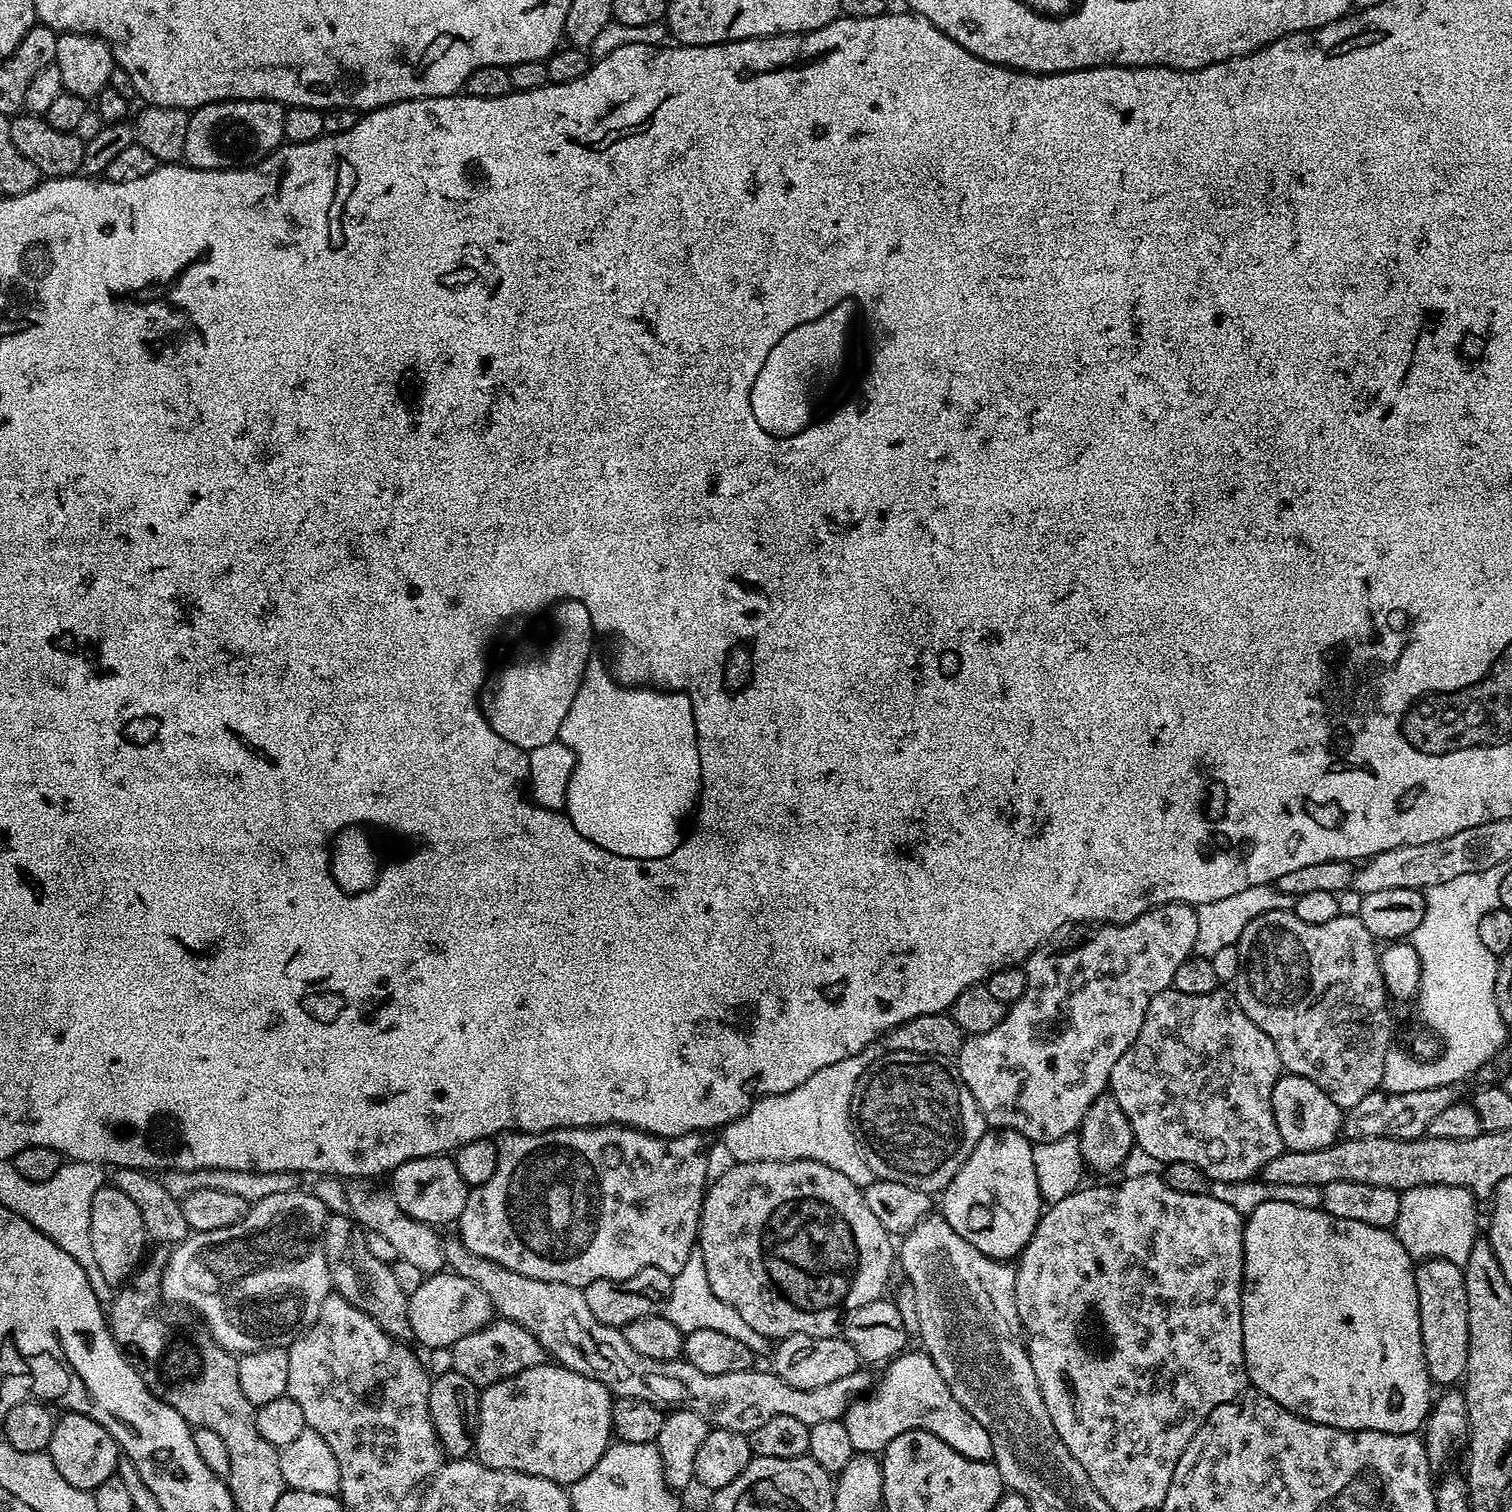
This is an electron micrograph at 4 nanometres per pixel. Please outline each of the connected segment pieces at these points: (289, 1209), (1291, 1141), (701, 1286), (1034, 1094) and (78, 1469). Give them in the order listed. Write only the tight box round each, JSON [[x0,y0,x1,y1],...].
[[160,1190,332,1353],[1272,1074,1342,1151],[666,1250,769,1354],[958,904,1198,1145],[48,1411,122,1489]]

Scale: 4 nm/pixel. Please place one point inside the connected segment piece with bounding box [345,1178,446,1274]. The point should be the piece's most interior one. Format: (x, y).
(373, 1208)

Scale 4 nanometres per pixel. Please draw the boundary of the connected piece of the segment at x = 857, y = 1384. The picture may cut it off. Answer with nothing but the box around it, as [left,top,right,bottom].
[695,1370,874,1434]

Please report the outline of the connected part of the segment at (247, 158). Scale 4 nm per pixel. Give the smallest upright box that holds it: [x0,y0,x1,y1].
[182,100,285,170]

